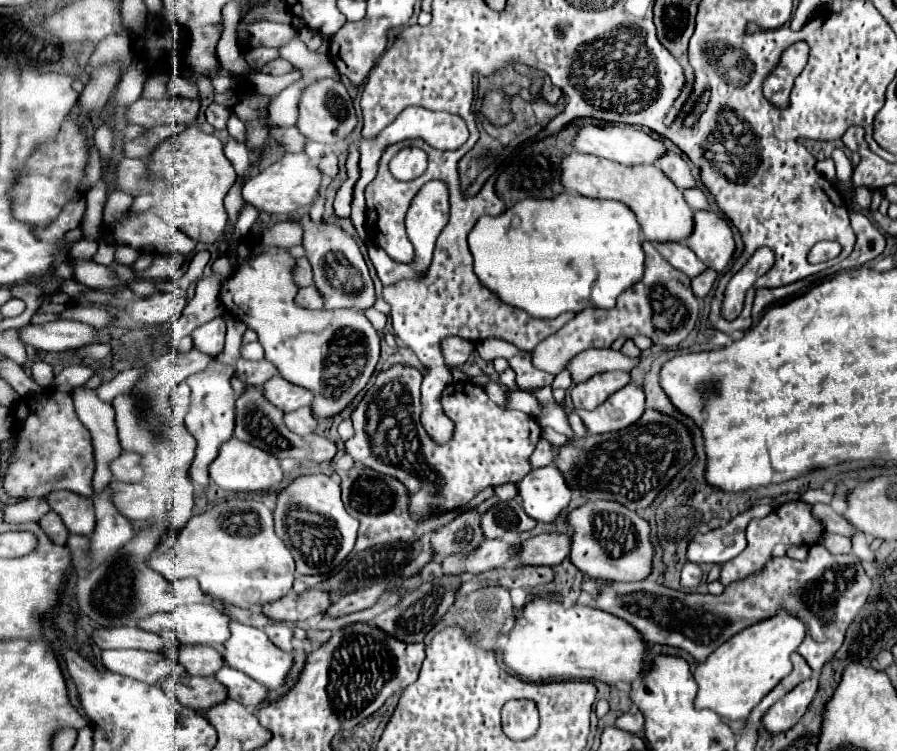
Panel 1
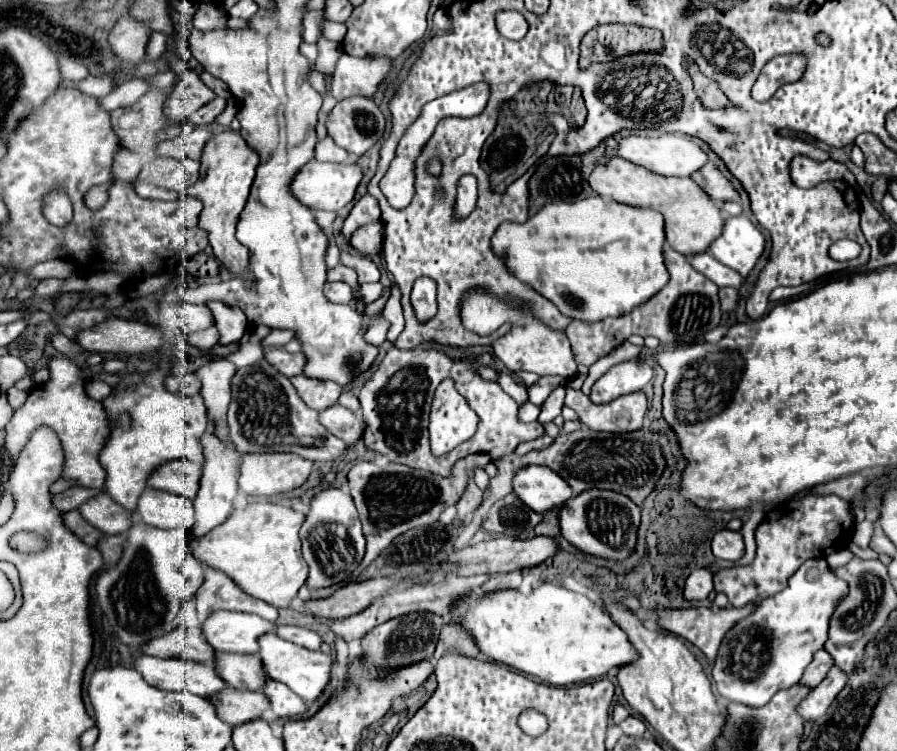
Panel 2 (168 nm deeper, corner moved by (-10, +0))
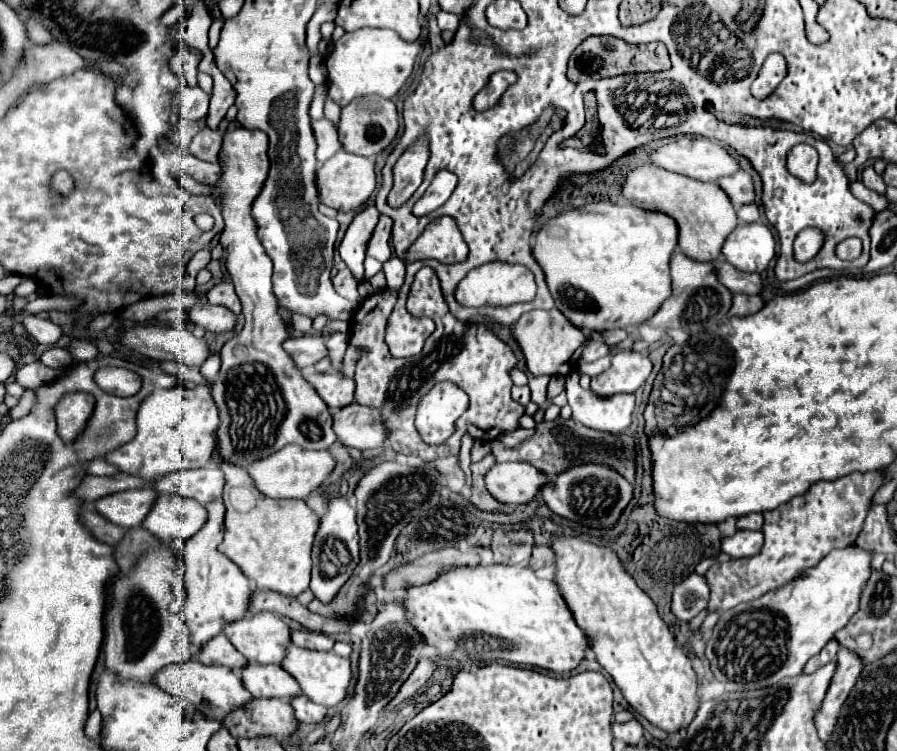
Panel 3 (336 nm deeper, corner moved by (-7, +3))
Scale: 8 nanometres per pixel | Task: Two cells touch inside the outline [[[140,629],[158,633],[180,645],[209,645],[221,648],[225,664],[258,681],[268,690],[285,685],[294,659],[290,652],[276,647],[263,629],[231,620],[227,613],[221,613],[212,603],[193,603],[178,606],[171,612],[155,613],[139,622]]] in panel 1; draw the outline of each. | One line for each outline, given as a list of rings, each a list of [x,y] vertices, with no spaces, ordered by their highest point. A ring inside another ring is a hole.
[[[193,603],[193,605],[178,606],[171,612],[155,613],[139,622],[140,629],[158,633],[180,645],[209,645],[223,647],[231,637],[231,618],[227,613],[221,613],[212,603]]]
[[[231,620],[231,637],[221,647],[221,652],[223,653],[225,664],[248,675],[254,681],[258,681],[268,690],[278,689],[278,687],[285,685],[292,665],[294,665],[294,659],[292,659],[290,652],[276,647],[263,629],[242,624],[235,620]]]

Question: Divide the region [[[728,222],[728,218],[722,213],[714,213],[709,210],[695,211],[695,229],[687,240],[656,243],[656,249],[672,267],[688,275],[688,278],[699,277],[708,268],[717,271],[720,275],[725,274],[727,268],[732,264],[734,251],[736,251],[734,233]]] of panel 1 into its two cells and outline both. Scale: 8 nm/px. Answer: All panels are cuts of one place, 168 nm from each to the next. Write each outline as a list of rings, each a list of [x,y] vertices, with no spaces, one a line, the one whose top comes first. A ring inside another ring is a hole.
[[[695,211],[695,229],[685,240],[698,259],[720,275],[731,266],[736,251],[734,233],[728,222],[722,213]]]
[[[685,241],[656,243],[655,246],[672,267],[688,275],[688,278],[699,277],[708,269]]]

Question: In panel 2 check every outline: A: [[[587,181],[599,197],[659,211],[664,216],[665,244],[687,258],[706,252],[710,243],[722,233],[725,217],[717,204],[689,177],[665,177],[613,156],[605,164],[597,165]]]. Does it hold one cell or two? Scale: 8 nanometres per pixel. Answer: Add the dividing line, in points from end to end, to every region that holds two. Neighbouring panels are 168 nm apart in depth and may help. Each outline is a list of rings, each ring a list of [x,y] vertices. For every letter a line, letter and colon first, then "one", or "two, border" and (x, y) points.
A: one

